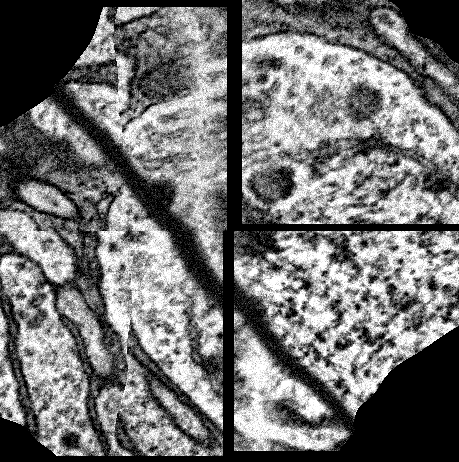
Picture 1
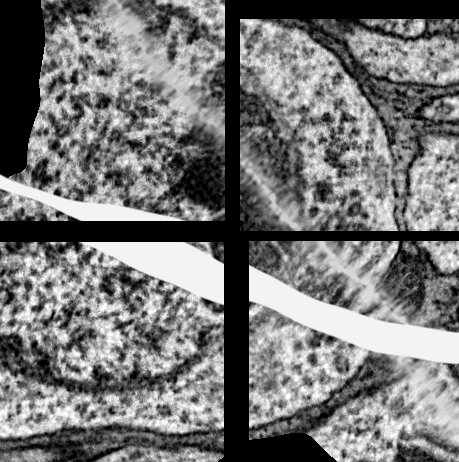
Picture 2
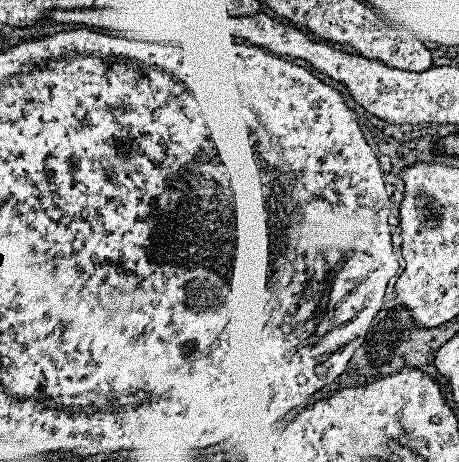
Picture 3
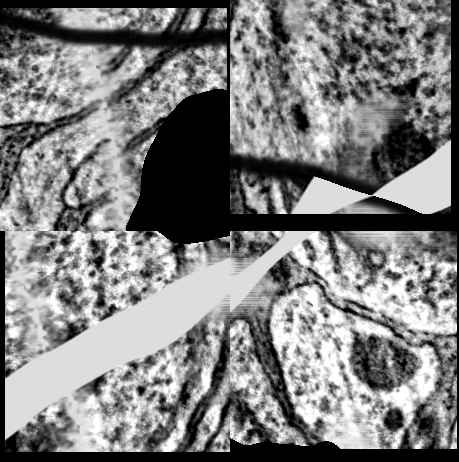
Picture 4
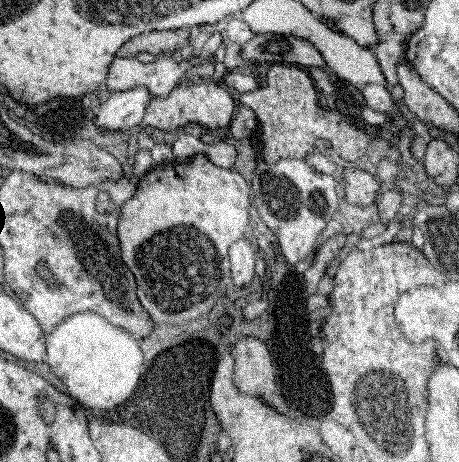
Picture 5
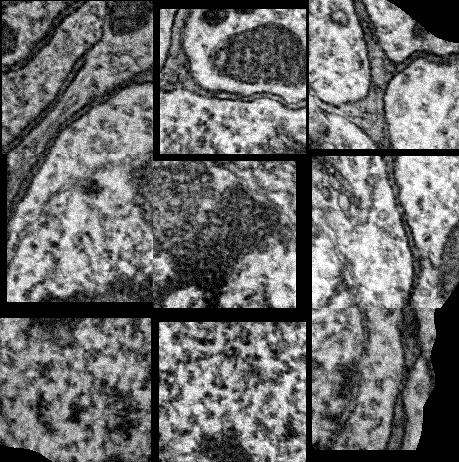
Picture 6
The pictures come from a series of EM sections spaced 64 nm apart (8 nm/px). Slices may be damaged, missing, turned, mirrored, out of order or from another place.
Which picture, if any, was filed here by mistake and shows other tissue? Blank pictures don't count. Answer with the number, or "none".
5

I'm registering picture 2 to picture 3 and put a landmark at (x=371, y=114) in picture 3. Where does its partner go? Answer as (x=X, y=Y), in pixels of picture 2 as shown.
(x=371, y=78)

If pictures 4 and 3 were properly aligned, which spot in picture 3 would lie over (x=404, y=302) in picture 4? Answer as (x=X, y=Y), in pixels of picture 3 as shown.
(x=360, y=213)

